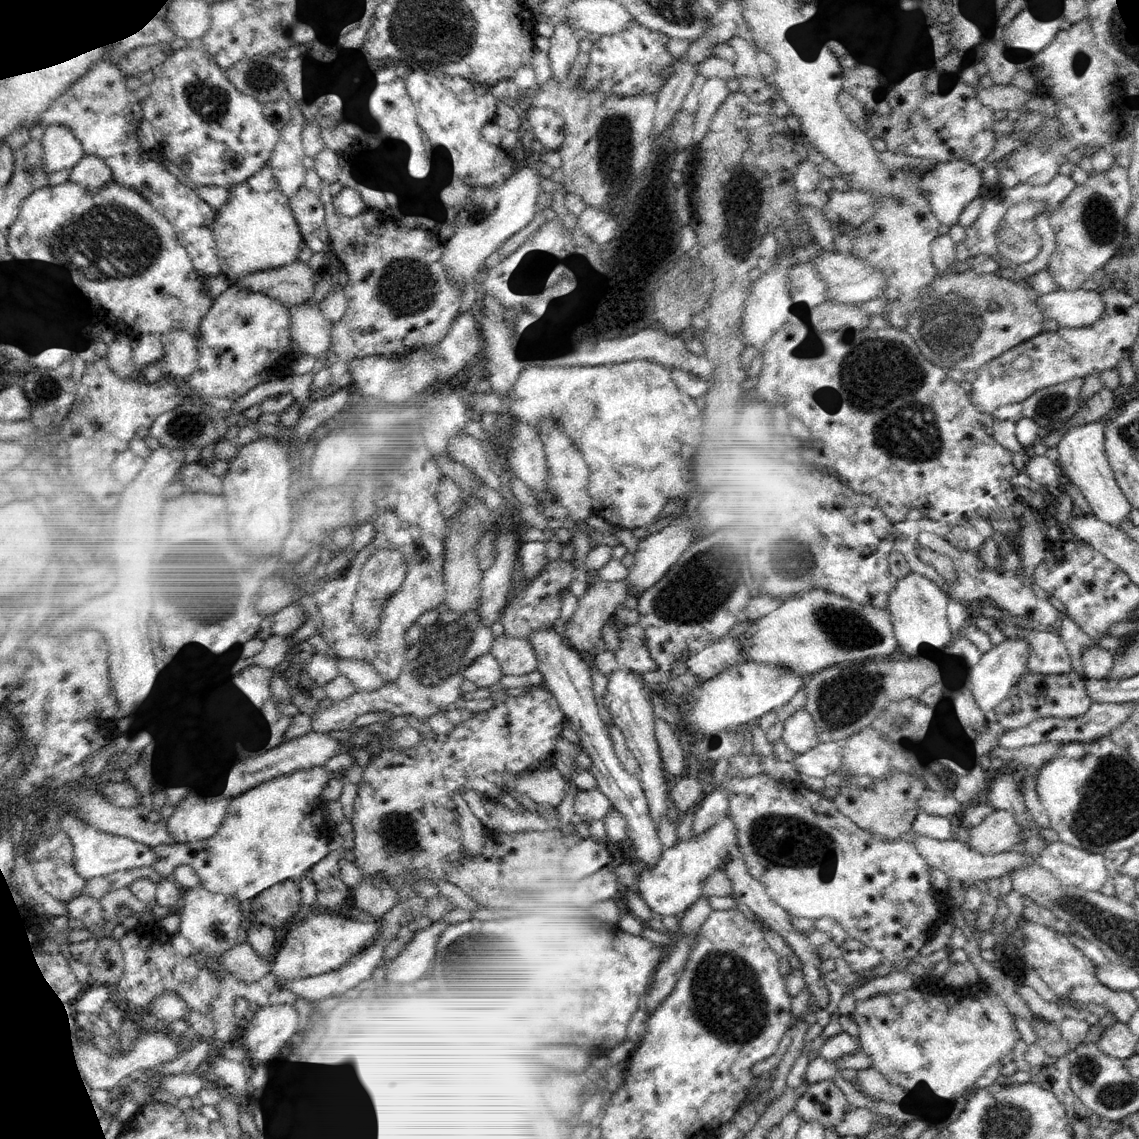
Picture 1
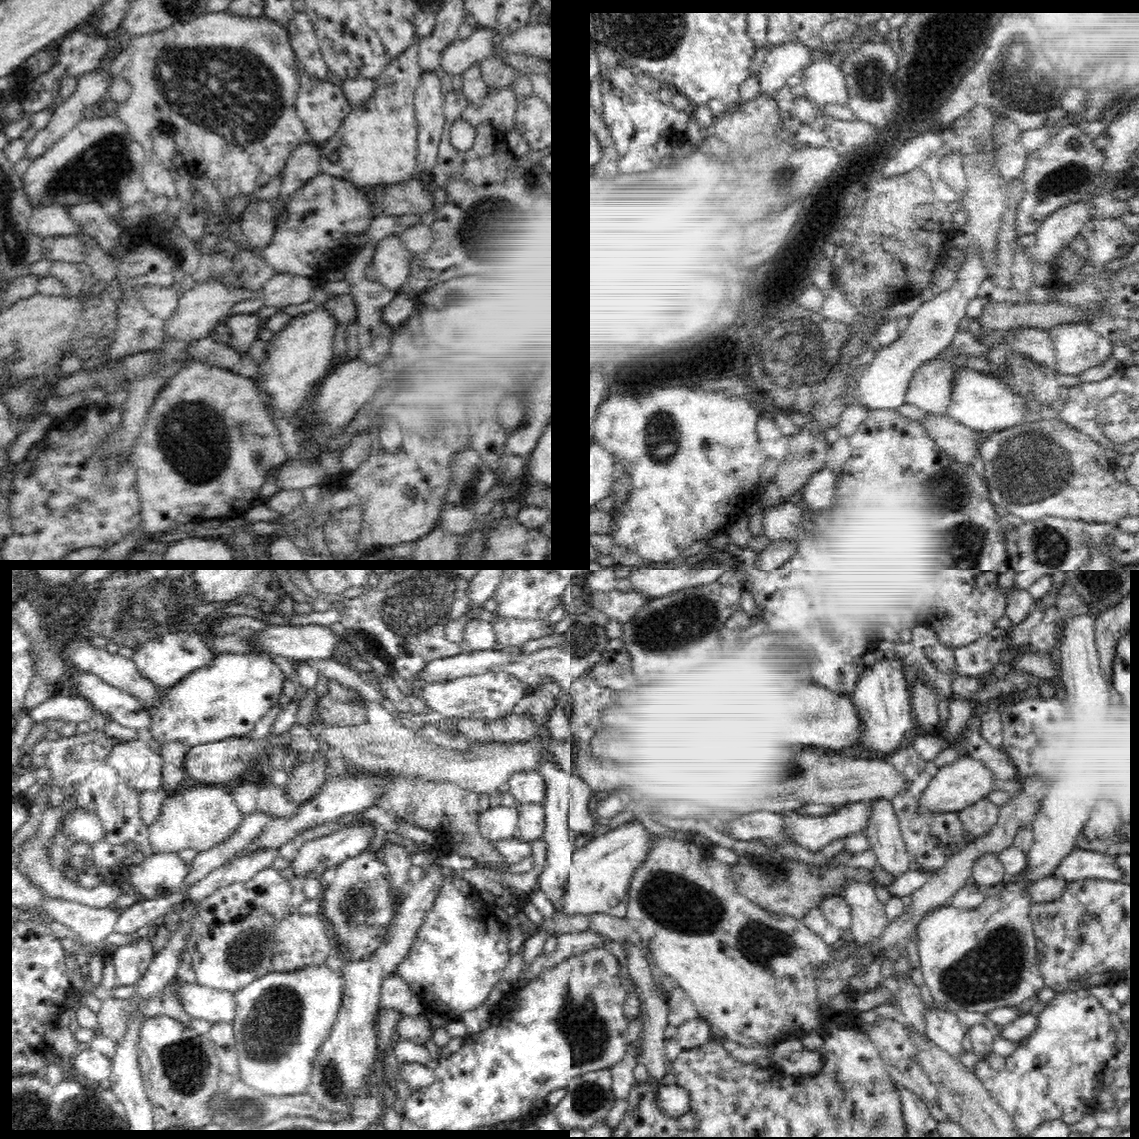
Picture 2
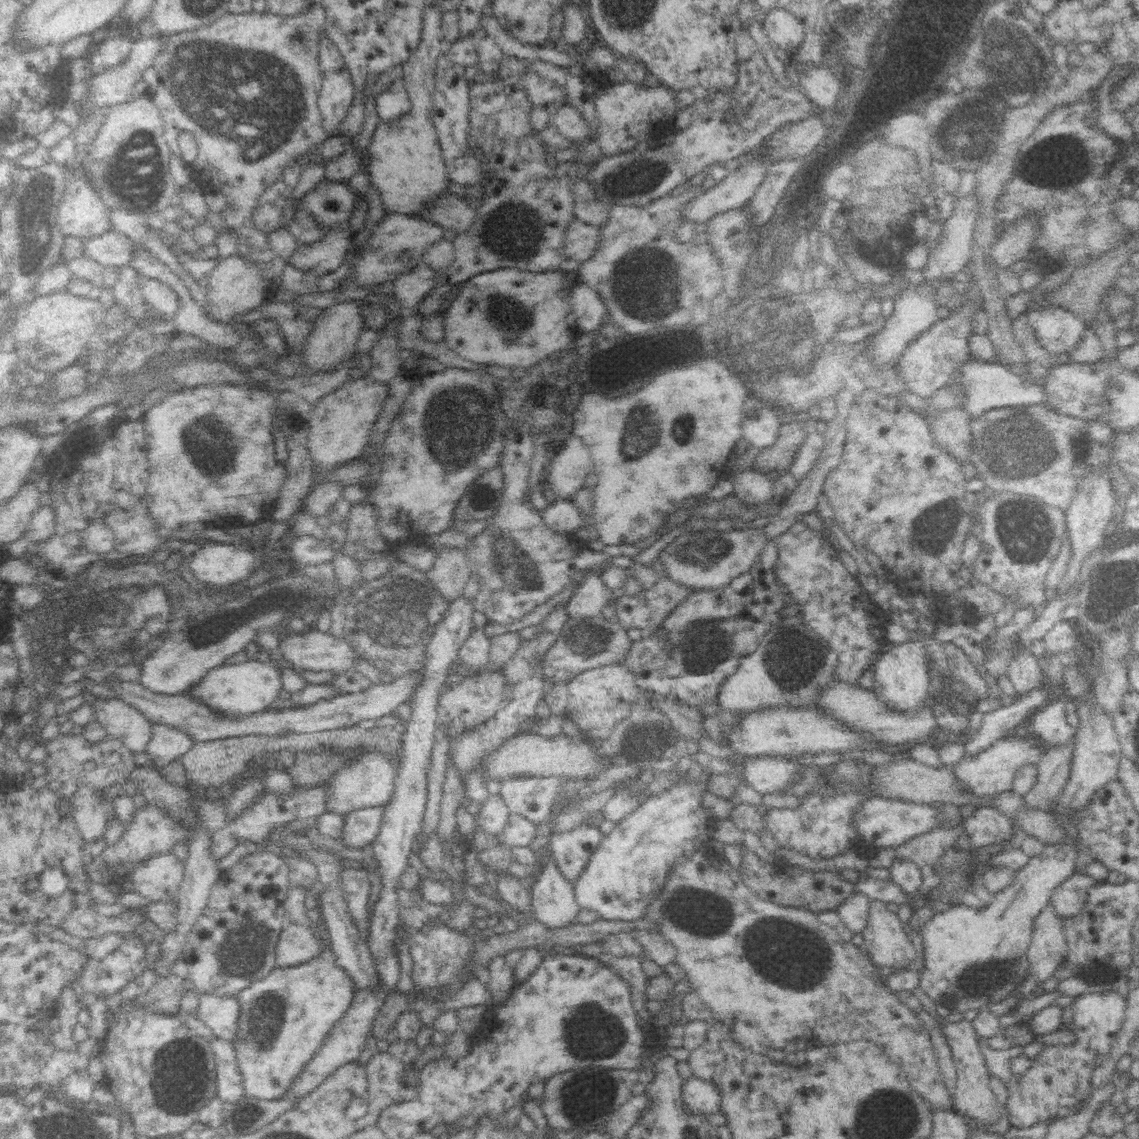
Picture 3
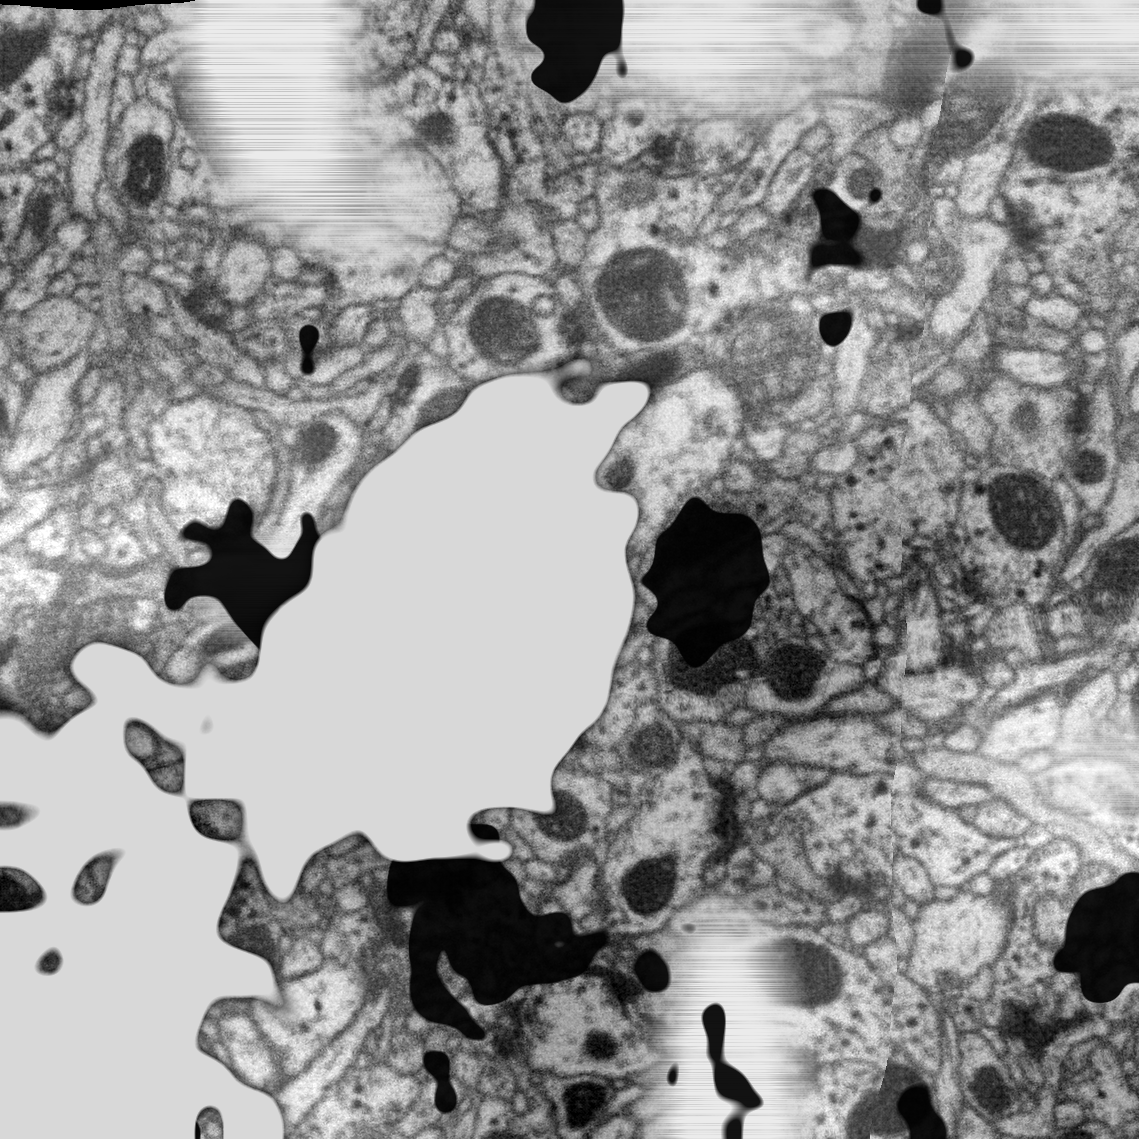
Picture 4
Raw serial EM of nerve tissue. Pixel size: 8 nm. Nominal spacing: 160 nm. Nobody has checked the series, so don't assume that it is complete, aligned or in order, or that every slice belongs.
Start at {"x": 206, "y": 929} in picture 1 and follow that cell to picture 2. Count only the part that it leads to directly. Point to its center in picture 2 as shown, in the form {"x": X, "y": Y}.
{"x": 136, "y": 763}

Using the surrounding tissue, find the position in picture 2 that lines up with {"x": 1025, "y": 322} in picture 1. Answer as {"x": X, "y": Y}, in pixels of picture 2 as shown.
{"x": 1102, "y": 504}

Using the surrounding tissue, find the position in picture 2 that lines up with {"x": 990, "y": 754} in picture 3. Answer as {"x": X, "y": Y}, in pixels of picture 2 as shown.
{"x": 980, "y": 751}

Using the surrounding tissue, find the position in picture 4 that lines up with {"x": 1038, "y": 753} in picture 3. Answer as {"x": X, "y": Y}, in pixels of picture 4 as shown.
{"x": 1039, "y": 737}

